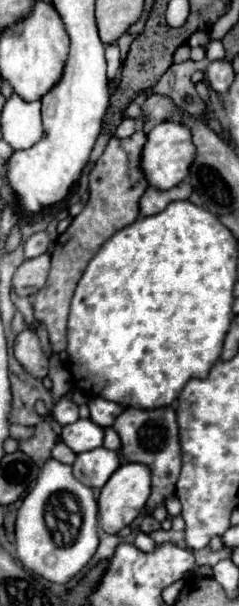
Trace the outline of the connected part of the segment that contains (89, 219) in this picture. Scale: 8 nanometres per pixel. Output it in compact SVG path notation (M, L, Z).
M138 129L128 139L112 137L96 163L96 169L90 173L90 199L80 215L74 217L72 225L56 239L56 247L52 251L52 269L46 285L36 293L34 317L40 323L46 323L50 333L50 345L54 351L66 349L66 329L70 315L70 301L80 281L88 261L96 255L96 251L122 227L134 223L140 215L140 197L148 189L148 179L142 171L140 159L142 149L146 145L146 131Z

